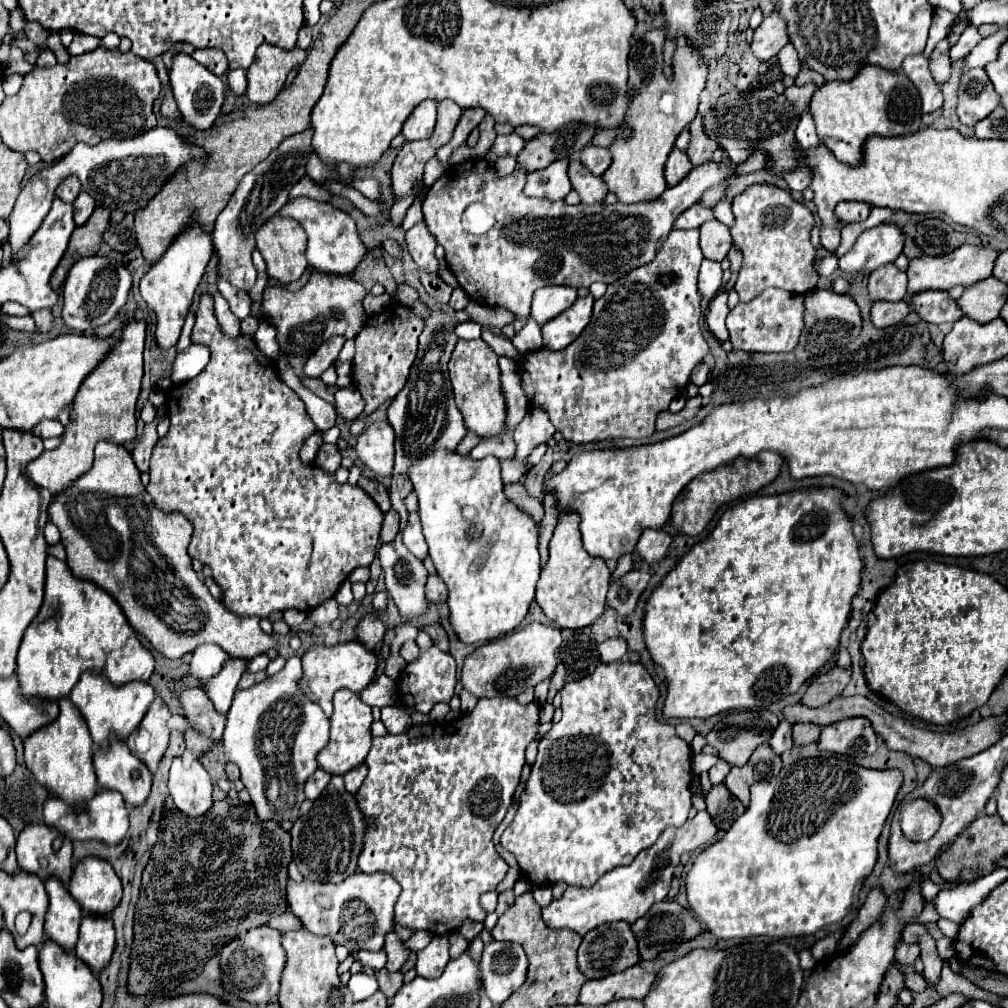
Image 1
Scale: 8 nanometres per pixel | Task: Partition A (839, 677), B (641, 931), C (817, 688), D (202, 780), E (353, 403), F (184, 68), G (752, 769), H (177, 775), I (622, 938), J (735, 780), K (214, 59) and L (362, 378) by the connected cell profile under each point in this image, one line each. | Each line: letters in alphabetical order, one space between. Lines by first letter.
A C
B
D H
E
F
G J
I
K
L

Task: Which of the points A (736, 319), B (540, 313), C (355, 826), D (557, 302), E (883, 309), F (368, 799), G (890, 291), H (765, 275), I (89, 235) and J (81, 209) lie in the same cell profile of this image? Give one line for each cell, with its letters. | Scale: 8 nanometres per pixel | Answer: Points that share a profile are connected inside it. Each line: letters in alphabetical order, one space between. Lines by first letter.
A
B D
C
E
F
G
H
I
J

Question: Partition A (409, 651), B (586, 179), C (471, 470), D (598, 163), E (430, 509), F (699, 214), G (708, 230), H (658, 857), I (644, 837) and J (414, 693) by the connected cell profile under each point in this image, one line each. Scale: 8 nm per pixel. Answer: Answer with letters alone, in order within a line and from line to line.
A
B
C E
D
F
G
H
I
J

